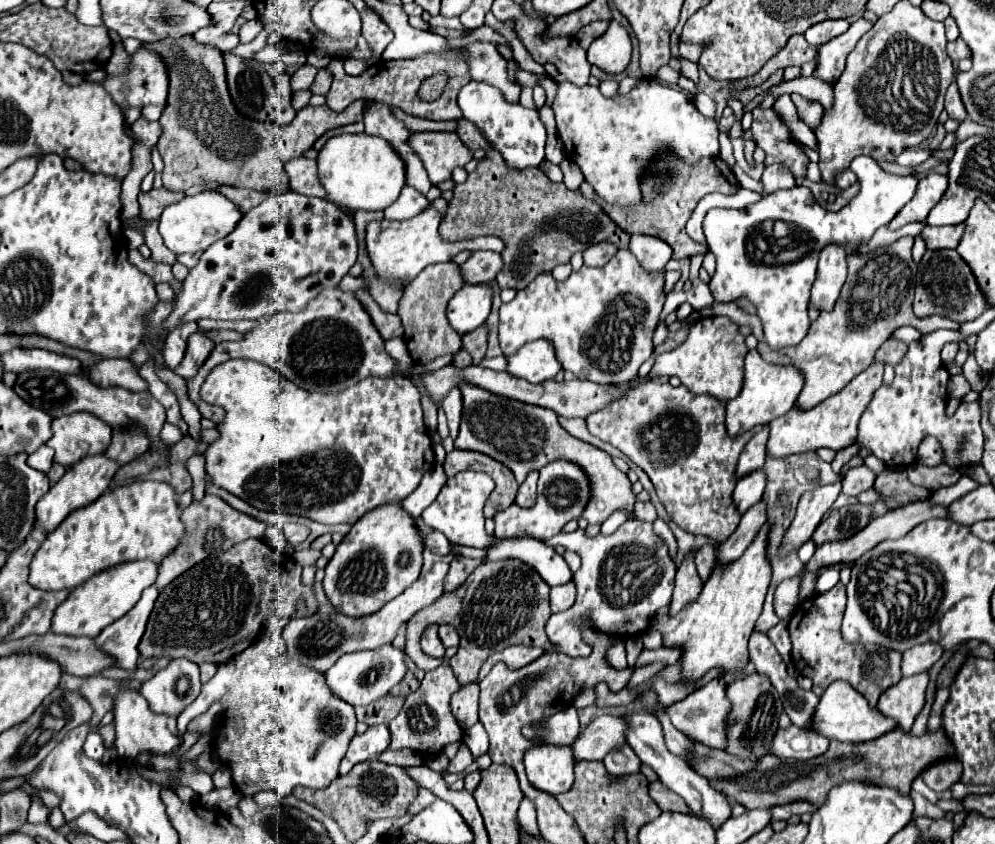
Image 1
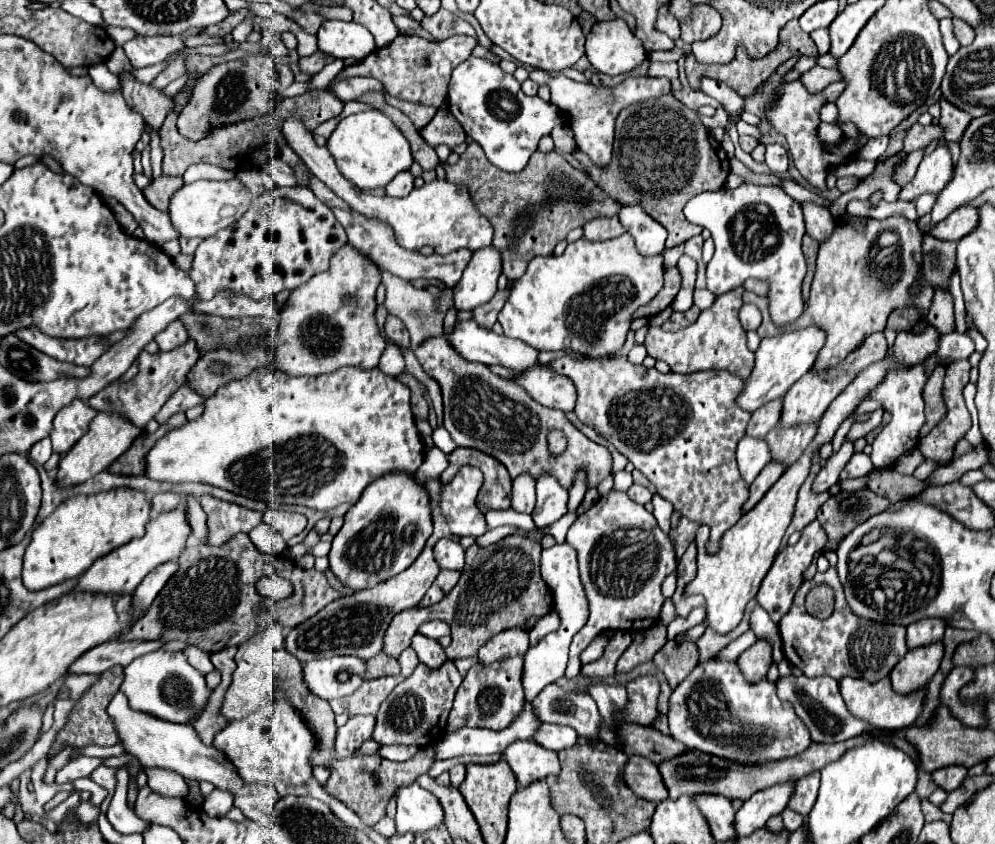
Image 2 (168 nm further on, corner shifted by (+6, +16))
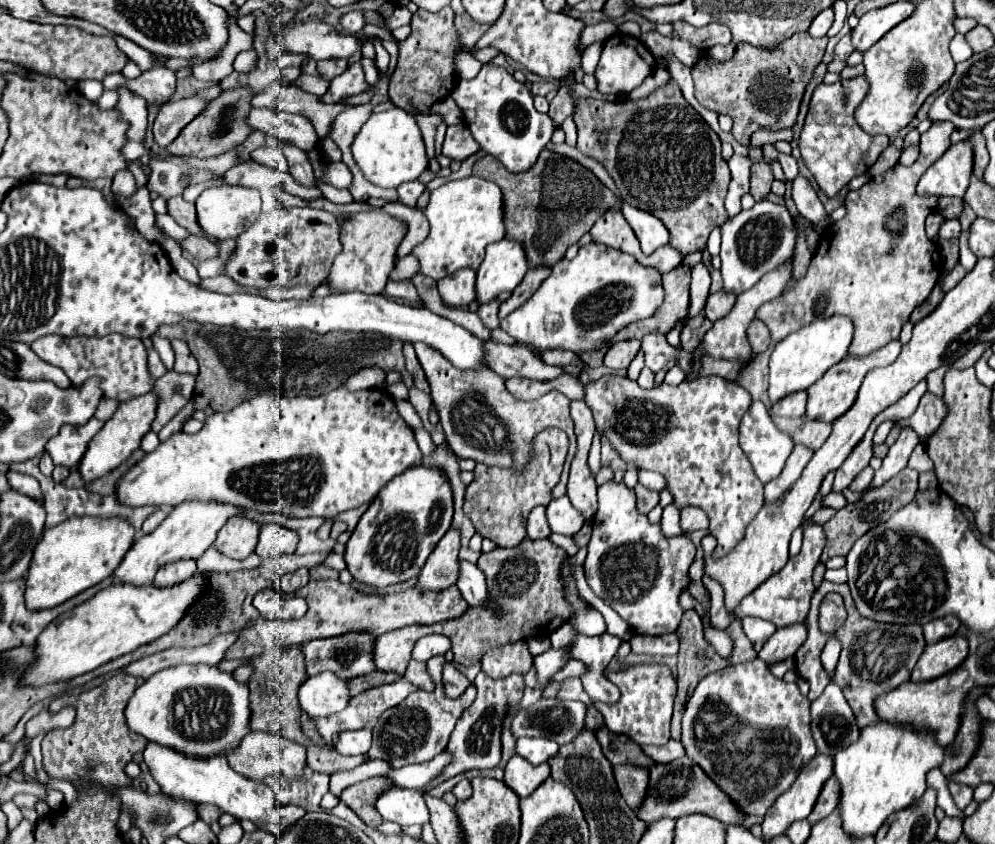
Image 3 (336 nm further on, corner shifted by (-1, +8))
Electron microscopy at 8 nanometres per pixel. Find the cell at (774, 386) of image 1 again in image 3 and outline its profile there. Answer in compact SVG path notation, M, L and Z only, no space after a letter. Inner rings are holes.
M831 316L817 318L811 324L799 328L797 332L783 338L769 360L771 376L769 376L769 398L771 402L779 402L783 396L807 390L813 382L817 382L831 366L841 362L847 356L849 344L853 340L853 322L849 316Z

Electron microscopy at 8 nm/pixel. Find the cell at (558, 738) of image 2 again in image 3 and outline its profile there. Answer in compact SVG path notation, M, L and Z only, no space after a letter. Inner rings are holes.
M519 738L515 744L515 752L533 766L547 762L551 756L557 754L557 750L559 744L549 738Z

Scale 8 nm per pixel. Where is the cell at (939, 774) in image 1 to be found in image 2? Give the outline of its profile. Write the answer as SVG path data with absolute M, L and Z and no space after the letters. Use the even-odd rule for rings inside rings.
M950 766L950 768L938 768L938 772L932 772L932 780L944 788L946 792L952 792L954 788L958 788L962 784L962 780L966 778L966 768L962 766Z

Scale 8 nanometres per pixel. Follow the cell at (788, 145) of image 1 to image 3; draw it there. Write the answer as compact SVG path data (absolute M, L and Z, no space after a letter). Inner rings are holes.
M857 76L851 80L839 80L831 86L821 84L813 94L807 122L801 132L801 154L819 188L827 196L835 196L845 184L851 182L851 178L867 172L875 164L879 154L889 146L887 136L865 134L853 116L865 92L869 92L869 82L865 80L865 76Z

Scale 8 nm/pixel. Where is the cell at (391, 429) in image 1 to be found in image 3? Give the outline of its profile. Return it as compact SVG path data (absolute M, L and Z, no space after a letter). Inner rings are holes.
M337 388L331 390L327 394L309 398L309 396L295 396L295 398L287 398L287 396L255 396L251 400L241 402L239 406L233 408L233 412L217 412L213 416L207 418L205 426L197 432L197 434L185 434L185 432L177 432L173 434L169 440L165 440L163 444L159 444L159 448L147 456L143 456L133 468L129 468L123 478L117 482L115 488L115 496L119 500L119 504L125 506L157 506L157 508L173 508L185 500L215 500L215 502L227 502L227 504L237 504L241 508L247 510L255 510L255 512L269 512L269 510L277 510L279 514L285 516L321 516L321 518L335 518L339 512L357 508L361 504L371 502L379 490L393 480L395 476L399 476L401 472L405 472L411 466L419 466L421 464L421 450L417 448L417 442L413 438L413 430L411 426L399 416L393 398L383 392L383 390L359 390L359 392L349 392L347 388Z

